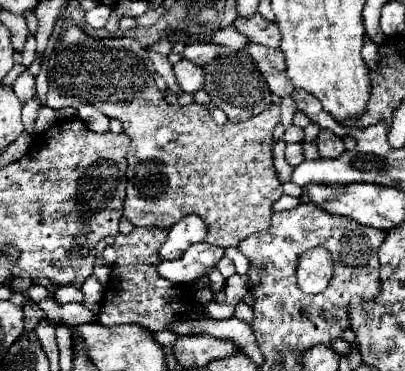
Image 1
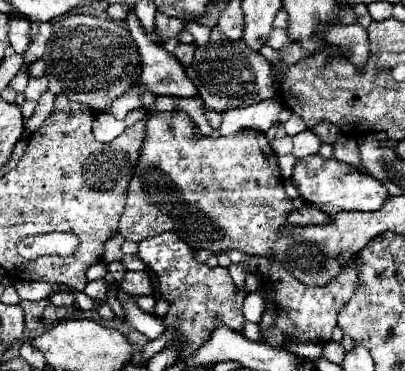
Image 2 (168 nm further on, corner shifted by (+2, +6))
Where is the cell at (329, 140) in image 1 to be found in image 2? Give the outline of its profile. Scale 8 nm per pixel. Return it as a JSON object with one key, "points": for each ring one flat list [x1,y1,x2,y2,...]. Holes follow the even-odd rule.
{"points":[[338,139,334,143,334,159,336,161,342,161,342,163,348,163,352,167,362,167,360,165,360,151,358,151,358,143,354,139]]}

